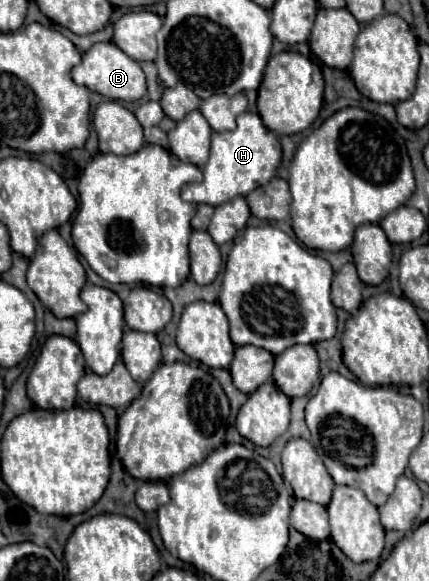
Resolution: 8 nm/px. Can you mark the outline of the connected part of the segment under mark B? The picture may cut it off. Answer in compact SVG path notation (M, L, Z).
M113 41L95 43L89 51L85 51L83 61L77 67L73 67L71 75L77 85L85 85L87 89L97 91L103 97L115 99L115 101L137 101L147 93L145 73L141 65L133 61L129 55L125 55Z

